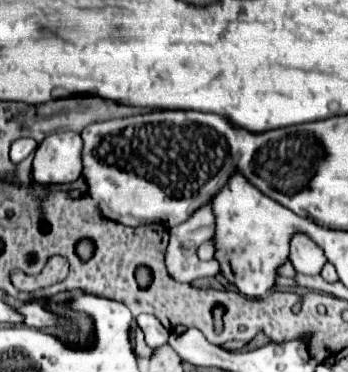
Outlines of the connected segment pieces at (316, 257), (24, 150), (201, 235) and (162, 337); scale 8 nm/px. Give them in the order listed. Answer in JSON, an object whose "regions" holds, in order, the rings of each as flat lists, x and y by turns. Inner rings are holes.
{"regions":[[[307,235,293,237,289,259,297,269,297,273,303,273,303,275,319,275,323,265,327,263,323,251]],[[19,139,15,141,10,147,9,156,14,164,21,163,25,158,29,157,33,151,37,149,37,143,25,143,25,139]],[[205,205,201,211,195,211,185,223,169,229,169,235,171,235,171,239,169,239,167,253,165,253,165,265,167,265,167,273,169,273,171,279,175,279,179,283,191,283,191,281,195,281,197,278,216,275,220,272,217,260,200,261,197,256,199,245,213,237,211,205]],[[139,315,137,319,137,325,145,325,141,329,145,329,145,343,151,347,151,349,157,349,161,345,167,343,167,337,169,337,169,331,151,315]]]}

